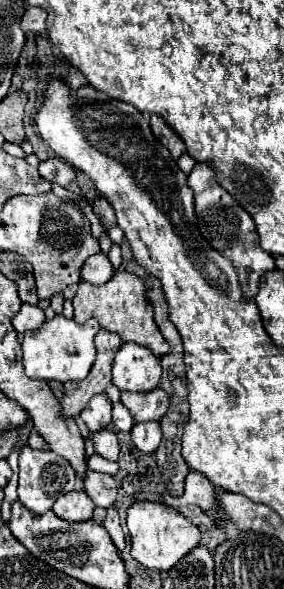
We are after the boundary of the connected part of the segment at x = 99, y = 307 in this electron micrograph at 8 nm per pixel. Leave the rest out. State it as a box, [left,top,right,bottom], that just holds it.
[72,271,170,357]

